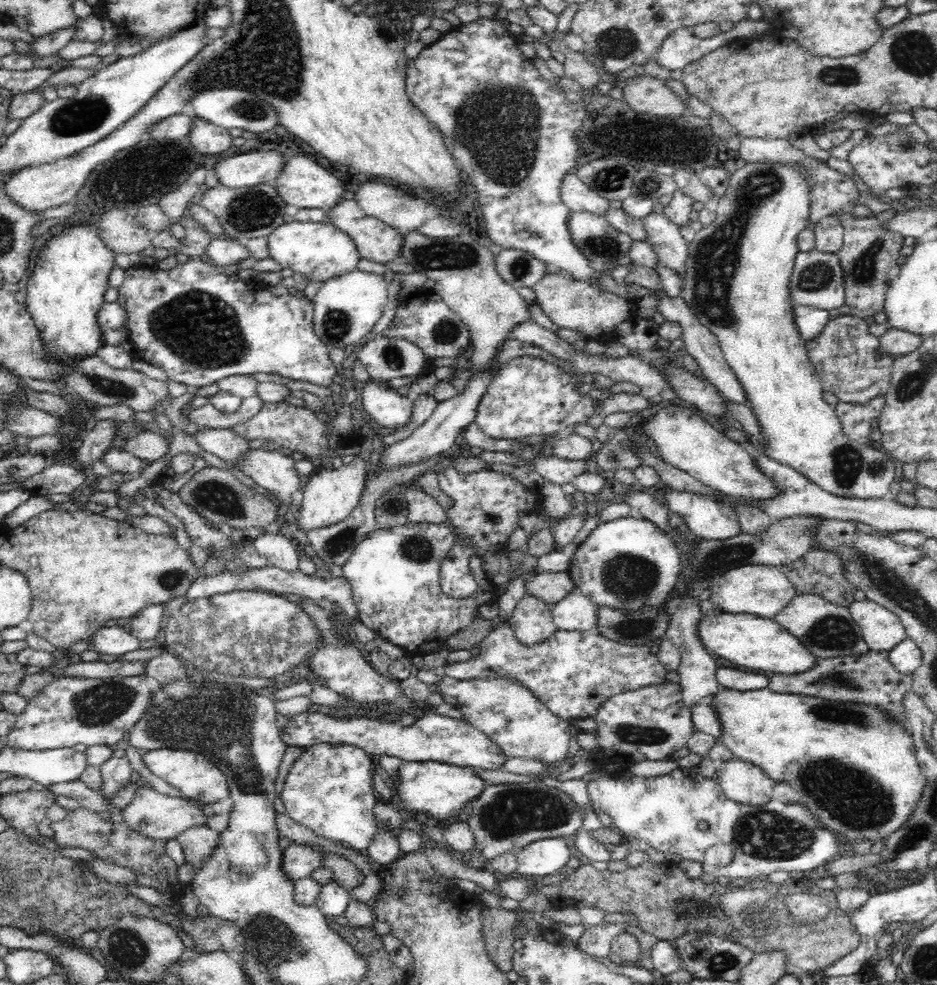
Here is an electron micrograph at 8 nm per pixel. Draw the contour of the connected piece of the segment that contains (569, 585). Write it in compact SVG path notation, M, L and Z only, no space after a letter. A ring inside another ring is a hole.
M538 572L525 580L526 594L552 606L567 598L576 587L568 572Z

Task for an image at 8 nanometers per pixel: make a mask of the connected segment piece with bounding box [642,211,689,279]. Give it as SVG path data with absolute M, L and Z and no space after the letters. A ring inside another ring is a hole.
M655 211L642 218L644 229L646 229L646 242L652 245L658 260L664 267L678 273L682 279L686 271L689 243L680 231L679 226L670 222L663 213Z

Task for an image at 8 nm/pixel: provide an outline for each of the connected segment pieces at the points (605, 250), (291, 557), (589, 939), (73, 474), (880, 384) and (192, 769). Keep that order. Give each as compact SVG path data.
M570 212L568 229L570 229L570 237L572 237L574 245L580 249L586 258L590 259L591 264L596 269L602 269L604 264L616 263L619 258L629 255L632 238L625 232L616 230L605 216L598 216L589 212Z
M281 533L261 535L252 544L252 547L262 556L266 556L269 566L275 566L286 572L294 572L299 569L299 550Z
M612 922L600 923L584 930L577 945L579 950L590 957L606 957L611 952L611 944L614 937L620 933L626 933L628 928L622 924Z
M55 463L47 464L40 473L28 478L24 484L25 490L32 492L32 495L42 497L52 494L69 494L76 489L84 489L85 481L86 476L82 470Z
M850 314L828 320L824 330L806 344L806 350L823 390L836 394L840 403L866 404L888 392L895 356L882 349L879 337L870 332L863 318Z
M158 749L142 757L148 770L180 790L182 797L194 798L202 804L214 804L228 798L230 794L226 775L206 756L181 749Z

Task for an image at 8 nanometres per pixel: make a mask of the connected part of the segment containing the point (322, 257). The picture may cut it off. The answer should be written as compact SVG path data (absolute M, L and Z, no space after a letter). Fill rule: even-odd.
M284 222L268 234L267 245L269 257L276 260L282 269L292 269L294 273L305 274L310 281L322 284L354 272L361 259L352 237L330 222Z

